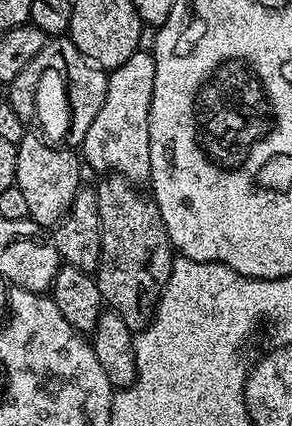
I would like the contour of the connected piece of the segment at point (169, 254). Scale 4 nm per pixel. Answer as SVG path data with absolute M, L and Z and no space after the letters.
M110 173L103 179L106 180L96 187L102 226L102 259L98 262L96 272L98 288L105 306L124 317L124 325L128 325L131 331L137 333L147 327L154 318L154 311L162 298L162 290L168 285L168 277L174 268L176 252L168 237L168 229L164 229L160 209L154 204L153 198L145 190L129 183L123 175Z

